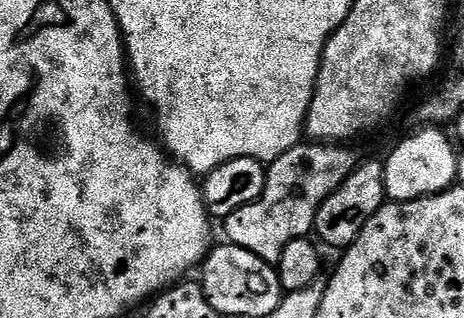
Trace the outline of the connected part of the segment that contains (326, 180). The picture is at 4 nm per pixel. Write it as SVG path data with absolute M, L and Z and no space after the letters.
M301 143L295 145L290 151L286 151L278 160L267 166L268 178L262 195L254 203L246 203L238 211L231 213L229 217L223 218L224 233L227 244L237 245L254 255L258 259L270 262L271 265L279 266L282 251L294 243L294 239L308 237L316 228L316 216L326 203L326 199L334 191L338 191L340 184L355 171L358 158L340 143Z

